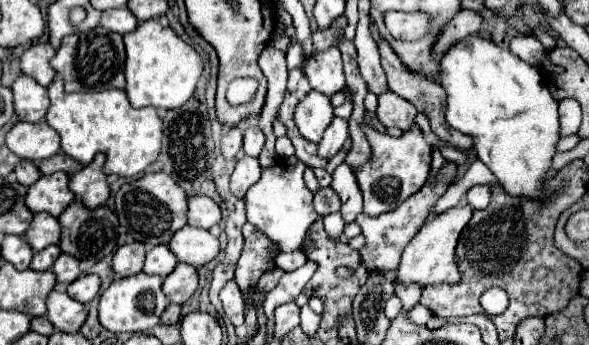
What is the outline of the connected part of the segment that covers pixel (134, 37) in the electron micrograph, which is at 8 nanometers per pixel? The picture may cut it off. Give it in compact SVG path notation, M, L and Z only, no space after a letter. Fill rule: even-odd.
M147 20L137 30L123 36L127 60L125 60L125 92L135 108L179 108L195 92L197 80L205 68L199 52L179 38L171 26L161 26L159 20Z

